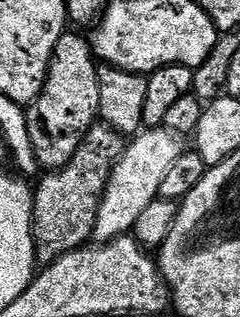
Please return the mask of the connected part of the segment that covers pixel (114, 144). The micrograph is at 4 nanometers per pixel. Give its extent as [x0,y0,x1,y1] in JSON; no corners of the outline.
[34,121,124,264]

